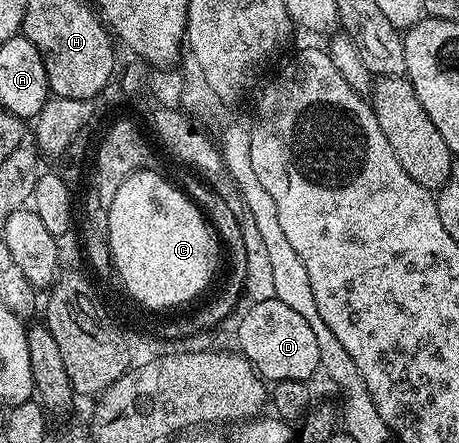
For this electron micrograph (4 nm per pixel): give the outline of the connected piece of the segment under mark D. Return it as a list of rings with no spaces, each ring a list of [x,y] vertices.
[[[270,299],[251,303],[239,319],[238,350],[255,366],[255,371],[272,384],[290,379],[310,380],[314,371],[320,370],[317,340],[309,321],[305,321],[285,301]]]

